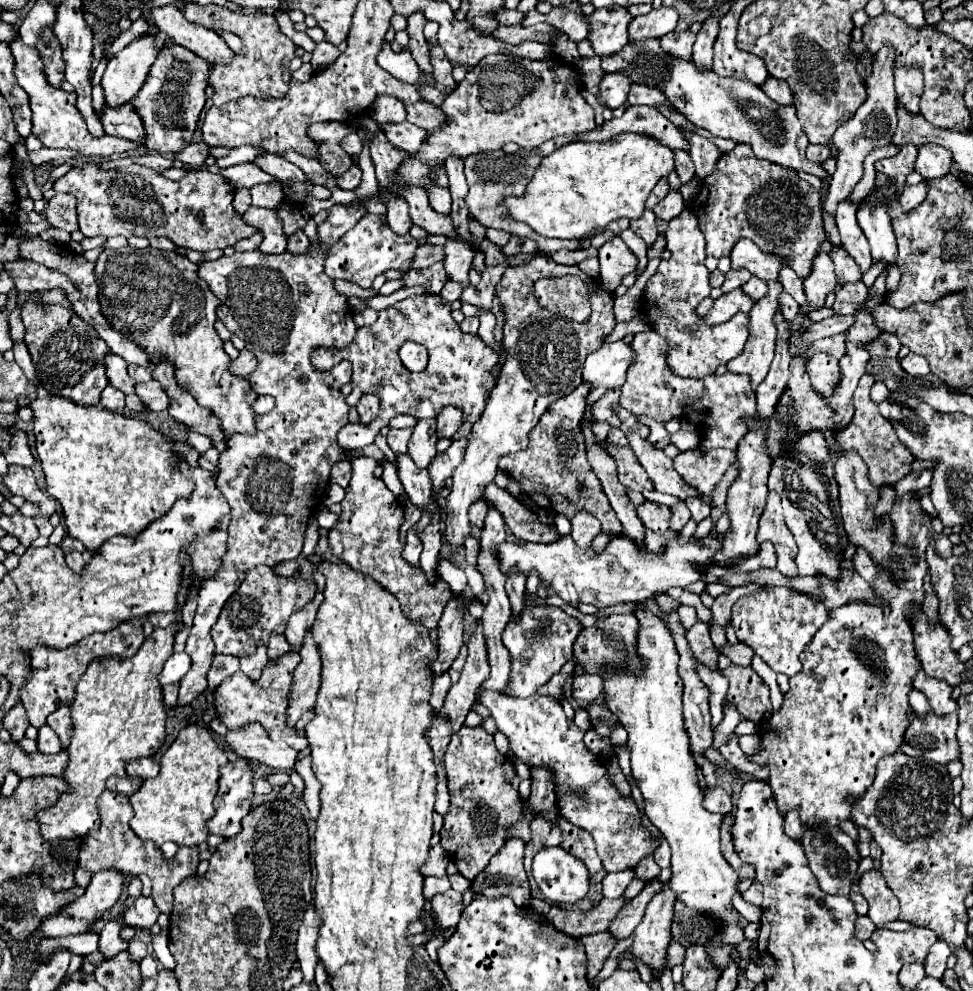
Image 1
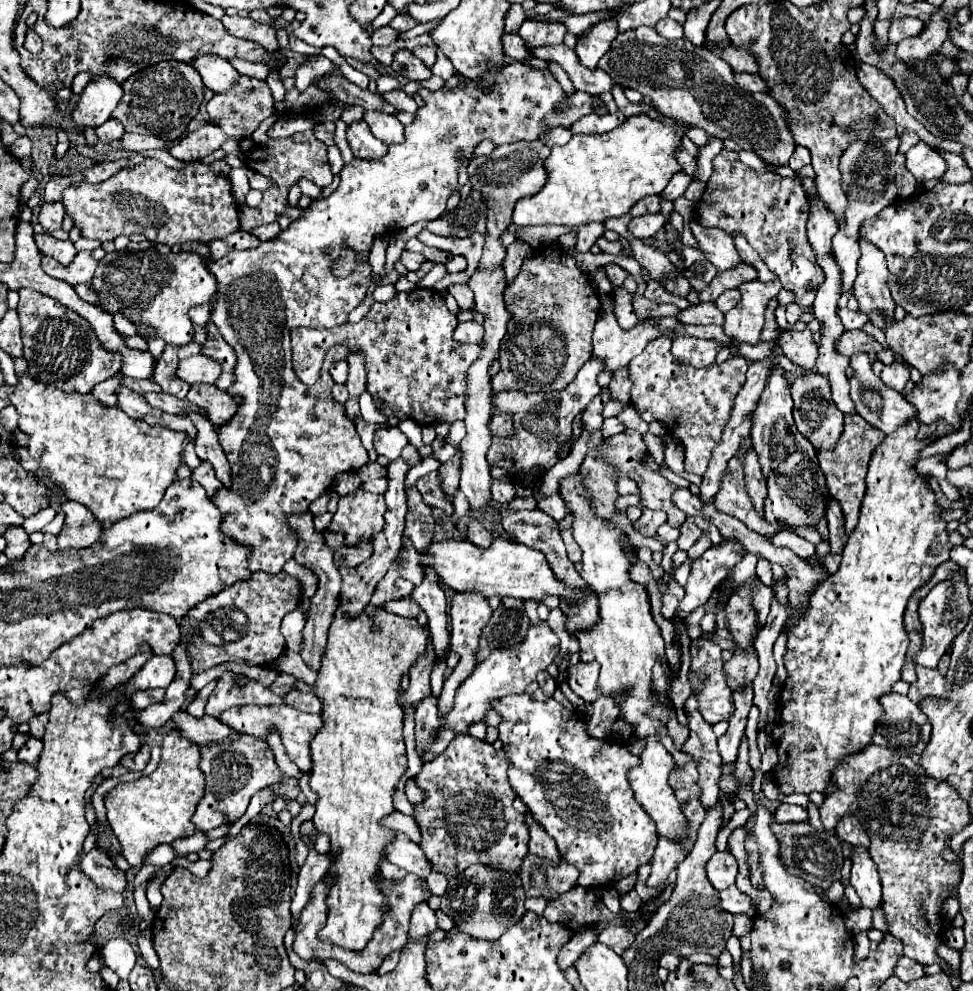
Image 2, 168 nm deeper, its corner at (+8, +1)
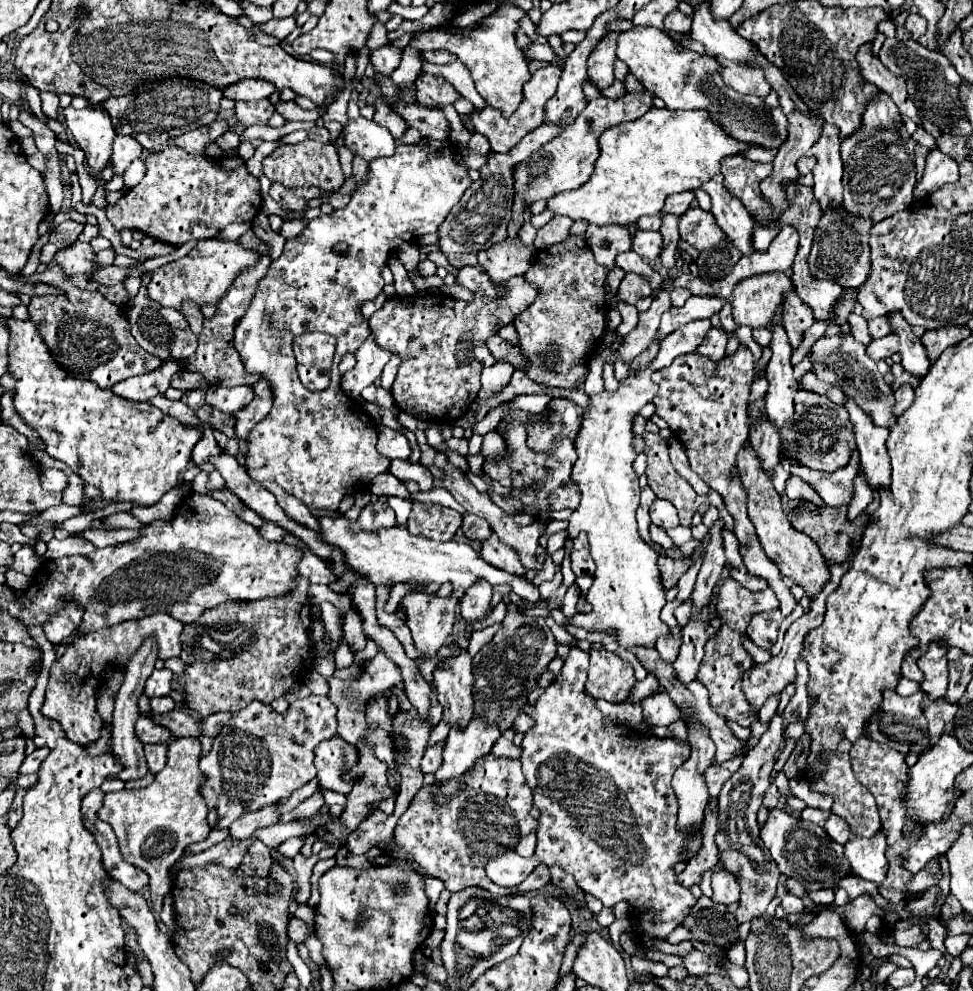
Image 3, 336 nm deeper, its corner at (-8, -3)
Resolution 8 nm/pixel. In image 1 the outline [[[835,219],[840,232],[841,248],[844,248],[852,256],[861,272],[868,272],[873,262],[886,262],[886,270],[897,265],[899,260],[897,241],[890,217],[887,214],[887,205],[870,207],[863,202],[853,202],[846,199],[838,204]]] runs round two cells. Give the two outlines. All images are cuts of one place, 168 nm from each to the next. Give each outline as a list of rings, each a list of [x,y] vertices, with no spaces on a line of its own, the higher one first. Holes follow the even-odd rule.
[[[844,200],[838,204],[835,213],[835,223],[838,226],[841,248],[844,248],[858,264],[861,272],[866,273],[871,268],[873,260],[868,239],[865,239],[857,221],[859,202]]]
[[[861,202],[857,213],[858,225],[871,247],[873,262],[886,262],[886,270],[897,265],[897,241],[892,229],[887,205],[870,207]]]

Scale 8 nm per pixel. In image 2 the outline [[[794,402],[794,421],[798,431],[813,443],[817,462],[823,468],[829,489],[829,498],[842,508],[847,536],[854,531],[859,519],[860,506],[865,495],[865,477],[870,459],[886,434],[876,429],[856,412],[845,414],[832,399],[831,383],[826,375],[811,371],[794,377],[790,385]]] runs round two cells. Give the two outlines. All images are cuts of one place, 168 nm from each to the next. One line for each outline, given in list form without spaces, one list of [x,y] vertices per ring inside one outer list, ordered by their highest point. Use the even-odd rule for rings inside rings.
[[[811,371],[807,375],[794,377],[790,385],[794,402],[794,421],[798,431],[813,443],[816,451],[830,450],[837,445],[842,434],[845,413],[832,399],[831,383],[826,375]]]
[[[856,412],[845,414],[842,434],[833,449],[817,452],[817,462],[823,468],[829,489],[829,498],[842,508],[847,536],[854,531],[859,519],[860,506],[865,495],[865,477],[870,459],[877,447],[883,443],[886,434],[876,429]]]

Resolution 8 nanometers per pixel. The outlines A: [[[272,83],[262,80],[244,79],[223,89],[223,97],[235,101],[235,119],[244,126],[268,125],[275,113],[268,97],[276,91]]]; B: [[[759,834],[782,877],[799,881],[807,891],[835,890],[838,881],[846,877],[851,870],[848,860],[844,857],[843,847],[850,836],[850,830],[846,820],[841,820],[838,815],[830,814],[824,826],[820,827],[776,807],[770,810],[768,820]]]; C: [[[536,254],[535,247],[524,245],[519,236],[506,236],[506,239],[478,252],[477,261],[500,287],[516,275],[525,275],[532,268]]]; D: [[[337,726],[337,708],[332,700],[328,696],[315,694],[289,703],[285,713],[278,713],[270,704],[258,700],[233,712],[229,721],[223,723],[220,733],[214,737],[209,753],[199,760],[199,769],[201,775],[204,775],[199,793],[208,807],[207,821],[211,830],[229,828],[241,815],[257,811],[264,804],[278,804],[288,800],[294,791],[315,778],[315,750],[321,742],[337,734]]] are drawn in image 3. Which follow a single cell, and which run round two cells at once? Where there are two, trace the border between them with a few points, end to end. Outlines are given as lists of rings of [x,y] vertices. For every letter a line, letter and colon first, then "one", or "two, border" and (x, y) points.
A: two, border (267, 99), (259, 98), (236, 102)
B: two, border (823, 827), (823, 830), (842, 846)
C: one
D: one

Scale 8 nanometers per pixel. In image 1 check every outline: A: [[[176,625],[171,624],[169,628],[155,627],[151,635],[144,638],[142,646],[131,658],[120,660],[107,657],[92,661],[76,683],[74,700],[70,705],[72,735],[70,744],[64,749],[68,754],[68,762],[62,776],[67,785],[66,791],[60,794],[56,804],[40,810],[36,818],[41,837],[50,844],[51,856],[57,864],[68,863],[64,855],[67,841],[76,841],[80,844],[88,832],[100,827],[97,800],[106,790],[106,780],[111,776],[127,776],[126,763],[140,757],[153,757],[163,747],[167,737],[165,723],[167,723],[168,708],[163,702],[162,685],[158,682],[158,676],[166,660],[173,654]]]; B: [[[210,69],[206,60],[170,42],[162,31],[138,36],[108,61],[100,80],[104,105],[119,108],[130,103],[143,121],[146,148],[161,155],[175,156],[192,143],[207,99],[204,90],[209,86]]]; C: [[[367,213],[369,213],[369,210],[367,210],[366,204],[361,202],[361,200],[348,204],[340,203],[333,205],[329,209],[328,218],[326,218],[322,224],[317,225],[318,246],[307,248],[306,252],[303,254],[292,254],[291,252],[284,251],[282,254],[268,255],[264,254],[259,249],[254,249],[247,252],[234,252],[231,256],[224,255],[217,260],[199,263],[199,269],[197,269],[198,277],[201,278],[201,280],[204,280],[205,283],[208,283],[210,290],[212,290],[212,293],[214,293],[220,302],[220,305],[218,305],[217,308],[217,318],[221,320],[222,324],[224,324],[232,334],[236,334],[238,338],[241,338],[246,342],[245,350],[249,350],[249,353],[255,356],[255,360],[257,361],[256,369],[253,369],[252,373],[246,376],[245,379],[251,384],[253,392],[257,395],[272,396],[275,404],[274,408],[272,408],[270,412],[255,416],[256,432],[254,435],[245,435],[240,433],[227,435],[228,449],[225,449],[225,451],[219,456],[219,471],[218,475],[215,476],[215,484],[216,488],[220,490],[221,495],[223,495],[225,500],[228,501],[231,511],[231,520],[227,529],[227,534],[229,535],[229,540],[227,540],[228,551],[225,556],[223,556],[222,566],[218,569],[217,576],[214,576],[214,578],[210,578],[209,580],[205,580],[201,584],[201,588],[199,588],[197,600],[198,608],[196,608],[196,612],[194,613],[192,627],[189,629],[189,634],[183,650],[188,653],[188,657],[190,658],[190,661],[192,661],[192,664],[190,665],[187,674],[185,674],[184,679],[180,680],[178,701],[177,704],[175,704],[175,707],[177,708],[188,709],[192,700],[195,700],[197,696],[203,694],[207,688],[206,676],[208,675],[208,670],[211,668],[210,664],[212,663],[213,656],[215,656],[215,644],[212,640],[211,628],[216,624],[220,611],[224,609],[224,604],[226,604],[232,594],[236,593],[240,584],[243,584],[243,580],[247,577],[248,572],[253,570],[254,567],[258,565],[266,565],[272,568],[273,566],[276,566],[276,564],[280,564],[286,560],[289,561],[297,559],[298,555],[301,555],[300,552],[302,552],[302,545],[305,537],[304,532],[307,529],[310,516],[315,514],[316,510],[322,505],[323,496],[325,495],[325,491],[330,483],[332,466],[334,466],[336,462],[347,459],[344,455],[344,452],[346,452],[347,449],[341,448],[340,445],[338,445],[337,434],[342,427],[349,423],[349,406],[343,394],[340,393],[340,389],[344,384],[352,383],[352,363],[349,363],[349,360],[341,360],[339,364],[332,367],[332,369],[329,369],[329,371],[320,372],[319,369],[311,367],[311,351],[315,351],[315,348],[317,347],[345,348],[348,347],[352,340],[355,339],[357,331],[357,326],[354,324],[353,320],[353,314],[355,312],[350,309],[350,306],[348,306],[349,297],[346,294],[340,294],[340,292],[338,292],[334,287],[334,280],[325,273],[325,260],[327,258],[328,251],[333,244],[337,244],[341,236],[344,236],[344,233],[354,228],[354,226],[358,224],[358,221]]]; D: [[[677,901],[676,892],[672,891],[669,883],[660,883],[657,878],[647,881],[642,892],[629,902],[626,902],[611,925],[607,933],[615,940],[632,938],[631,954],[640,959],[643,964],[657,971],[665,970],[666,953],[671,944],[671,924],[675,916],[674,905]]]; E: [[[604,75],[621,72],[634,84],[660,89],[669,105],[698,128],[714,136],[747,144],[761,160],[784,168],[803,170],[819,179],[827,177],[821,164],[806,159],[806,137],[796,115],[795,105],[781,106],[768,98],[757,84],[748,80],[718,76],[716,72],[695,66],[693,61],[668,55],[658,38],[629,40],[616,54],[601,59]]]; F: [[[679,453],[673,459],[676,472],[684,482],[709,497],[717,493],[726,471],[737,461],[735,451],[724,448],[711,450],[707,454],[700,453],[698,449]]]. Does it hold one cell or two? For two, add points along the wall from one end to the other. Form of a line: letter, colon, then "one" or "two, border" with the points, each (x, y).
A: one
B: two, border (169, 41), (158, 51), (142, 86), (129, 102)
C: one
D: two, border (663, 884), (647, 902), (641, 920), (633, 928), (632, 937)
E: one
F: one

